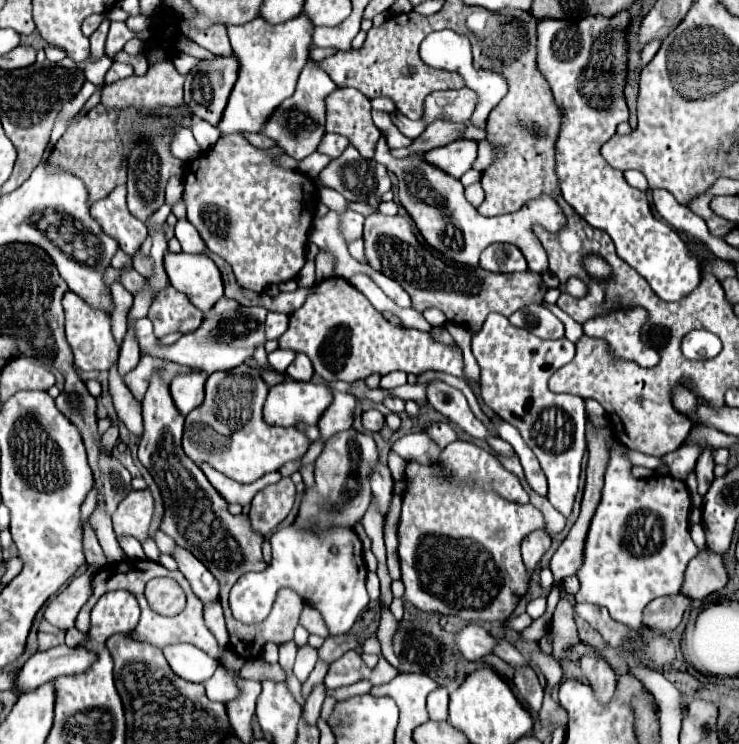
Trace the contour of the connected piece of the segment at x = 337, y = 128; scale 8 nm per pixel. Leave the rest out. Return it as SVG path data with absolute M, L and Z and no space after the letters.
M338 89L326 99L326 131L350 139L362 157L374 159L380 129L372 123L370 101L356 89Z

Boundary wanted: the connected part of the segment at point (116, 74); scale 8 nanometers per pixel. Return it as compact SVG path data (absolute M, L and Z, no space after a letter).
M114 61L112 67L110 67L110 71L106 73L106 85L108 85L108 83L114 83L114 81L120 81L120 79L124 79L124 77L130 77L132 73L134 73L132 65Z

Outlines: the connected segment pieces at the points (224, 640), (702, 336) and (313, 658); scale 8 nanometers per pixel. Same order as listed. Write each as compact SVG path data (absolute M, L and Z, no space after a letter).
M218 603L214 605L206 605L204 607L204 619L206 619L206 625L210 627L210 631L216 635L220 647L228 647L228 631L226 631L226 625L224 625L224 615L222 615L222 607Z
M690 331L682 341L682 353L688 359L712 359L720 353L722 343L710 331Z
M308 644L299 647L293 666L293 673L298 677L301 683L304 683L309 677L309 674L314 669L317 660L317 649L312 648Z

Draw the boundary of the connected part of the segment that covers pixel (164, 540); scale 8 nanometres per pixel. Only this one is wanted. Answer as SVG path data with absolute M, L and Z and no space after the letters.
M158 531L158 533L154 535L154 541L156 541L156 545L158 545L158 549L160 549L162 553L172 555L174 549L176 549L176 543L174 543L170 537L166 537L166 533L162 533L162 531Z

